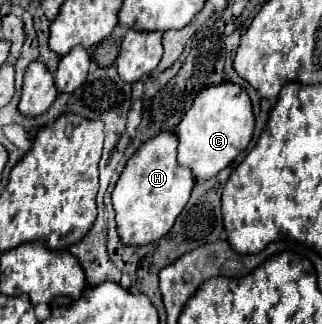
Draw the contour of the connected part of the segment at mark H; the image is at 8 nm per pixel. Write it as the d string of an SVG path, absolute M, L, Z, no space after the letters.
M161 132L147 140L127 162L117 186L113 190L113 208L117 220L117 232L125 246L145 246L165 236L181 210L185 208L193 190L193 174L175 160L177 136L173 132Z

